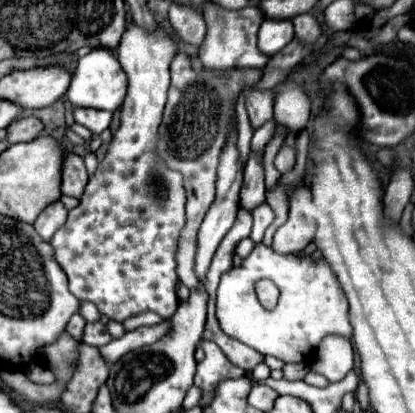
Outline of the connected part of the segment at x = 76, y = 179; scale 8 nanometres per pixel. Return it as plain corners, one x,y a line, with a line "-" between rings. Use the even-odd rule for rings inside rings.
72,152
66,154
68,158
64,160
64,174
62,174
62,194
80,198
84,192
84,186
88,184
88,174
84,160

